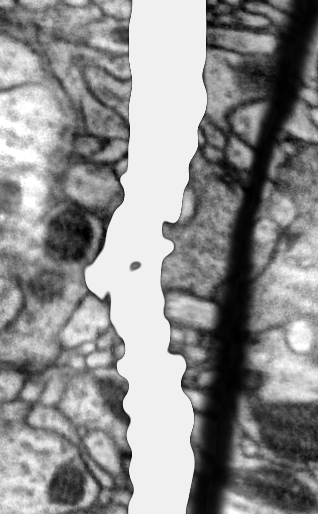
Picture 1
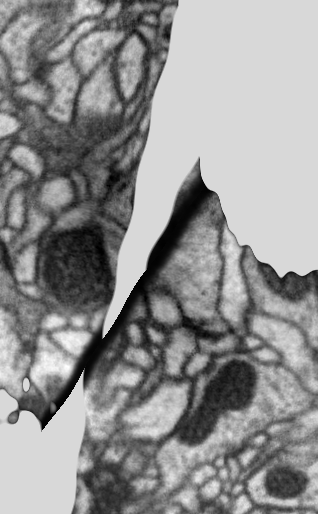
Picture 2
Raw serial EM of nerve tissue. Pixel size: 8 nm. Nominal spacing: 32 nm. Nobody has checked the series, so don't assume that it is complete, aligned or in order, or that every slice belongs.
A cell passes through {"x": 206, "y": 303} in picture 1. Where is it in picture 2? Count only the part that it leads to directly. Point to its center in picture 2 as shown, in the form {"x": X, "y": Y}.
{"x": 166, "y": 314}

